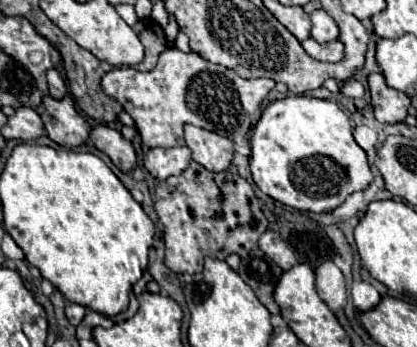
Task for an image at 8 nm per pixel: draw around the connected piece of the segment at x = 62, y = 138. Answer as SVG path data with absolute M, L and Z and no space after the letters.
M46 96L44 106L46 112L42 114L42 120L50 140L68 148L76 148L86 142L90 134L90 124L78 114L76 104L70 96L62 100L54 100Z

